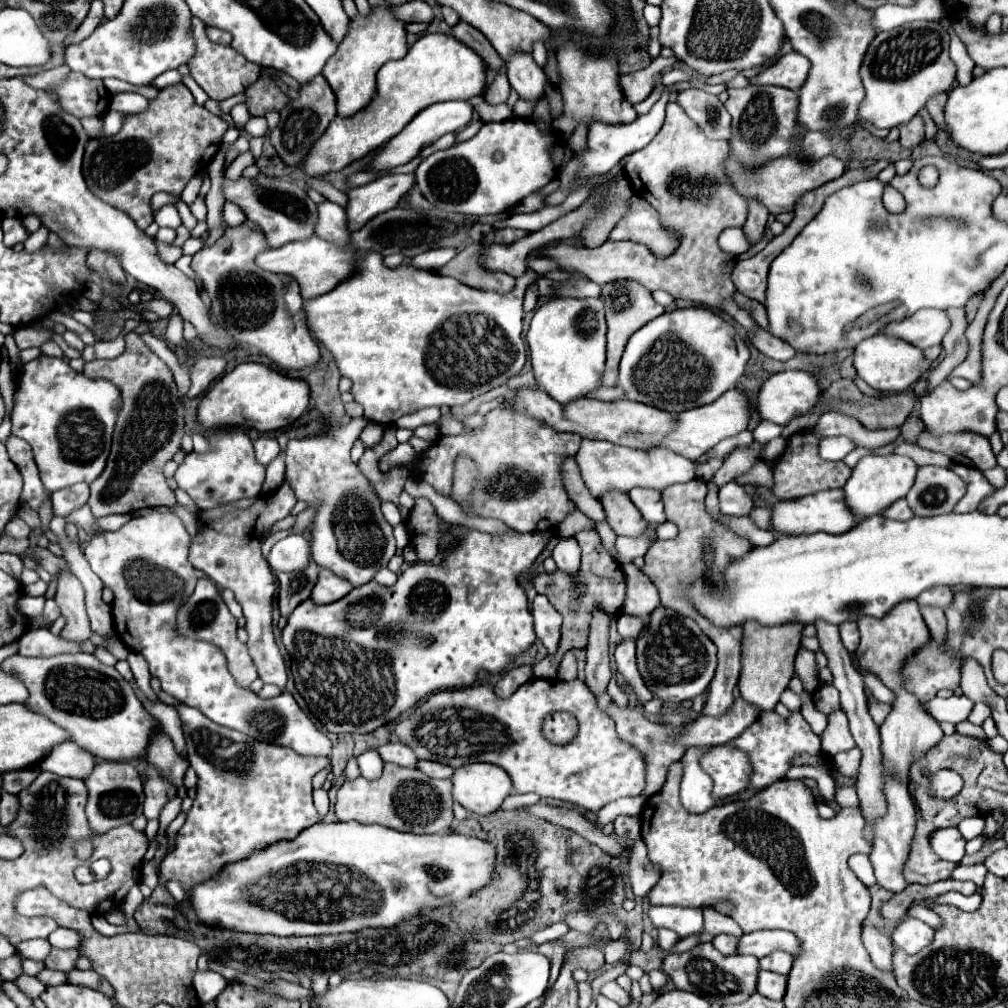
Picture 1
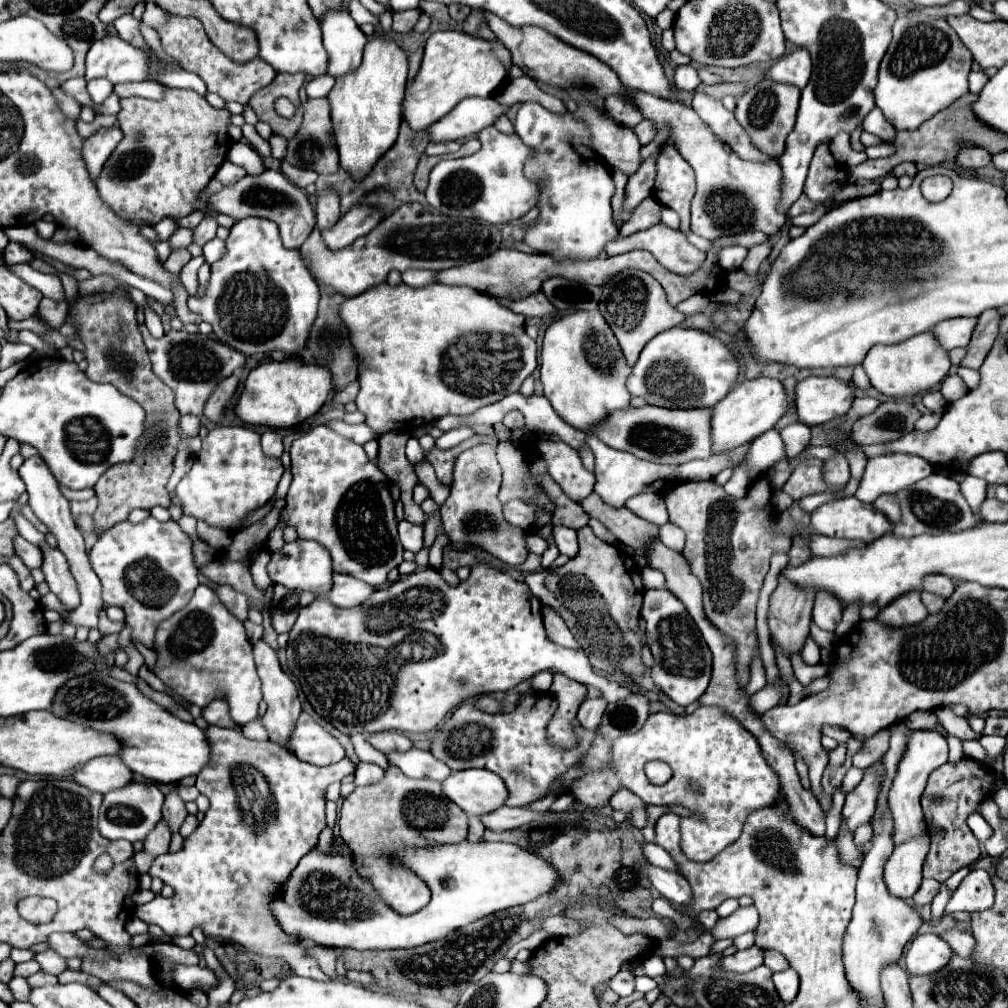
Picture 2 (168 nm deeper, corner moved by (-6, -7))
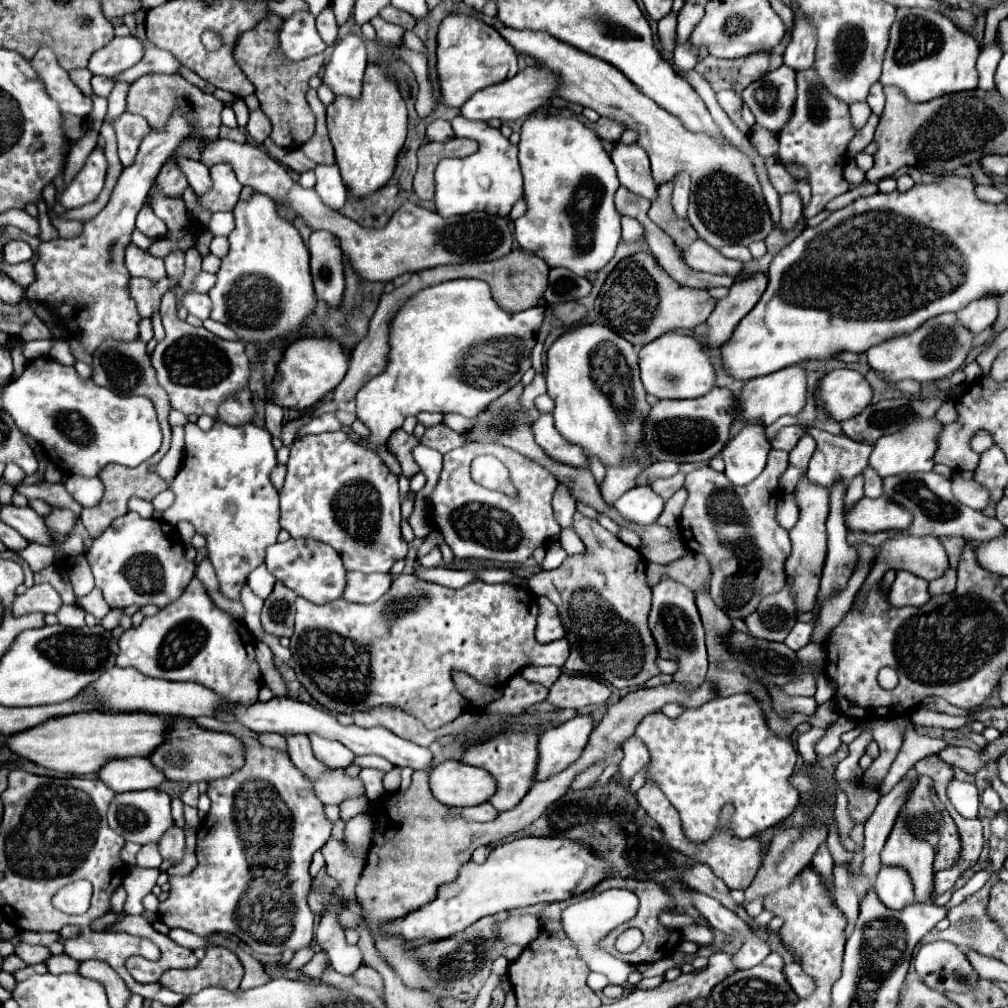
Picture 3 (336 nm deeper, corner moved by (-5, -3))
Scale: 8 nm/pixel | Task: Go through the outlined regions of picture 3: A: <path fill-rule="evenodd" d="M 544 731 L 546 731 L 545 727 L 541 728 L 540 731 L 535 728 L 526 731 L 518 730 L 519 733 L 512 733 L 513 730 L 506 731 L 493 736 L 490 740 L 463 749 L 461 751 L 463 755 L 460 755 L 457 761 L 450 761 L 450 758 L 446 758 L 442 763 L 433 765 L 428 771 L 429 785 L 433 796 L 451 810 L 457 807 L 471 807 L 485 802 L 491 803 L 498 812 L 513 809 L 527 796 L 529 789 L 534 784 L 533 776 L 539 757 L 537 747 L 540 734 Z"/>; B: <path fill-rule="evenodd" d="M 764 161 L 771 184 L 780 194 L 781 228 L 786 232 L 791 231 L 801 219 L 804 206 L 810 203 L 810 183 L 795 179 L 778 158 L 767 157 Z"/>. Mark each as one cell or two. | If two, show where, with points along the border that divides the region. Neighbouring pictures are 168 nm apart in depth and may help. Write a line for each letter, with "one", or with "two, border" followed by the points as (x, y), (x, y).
A: two, border (460, 759), (483, 768), (490, 775), (495, 783), (495, 789), (488, 801)
B: two, border (780, 195), (792, 192), (804, 205)

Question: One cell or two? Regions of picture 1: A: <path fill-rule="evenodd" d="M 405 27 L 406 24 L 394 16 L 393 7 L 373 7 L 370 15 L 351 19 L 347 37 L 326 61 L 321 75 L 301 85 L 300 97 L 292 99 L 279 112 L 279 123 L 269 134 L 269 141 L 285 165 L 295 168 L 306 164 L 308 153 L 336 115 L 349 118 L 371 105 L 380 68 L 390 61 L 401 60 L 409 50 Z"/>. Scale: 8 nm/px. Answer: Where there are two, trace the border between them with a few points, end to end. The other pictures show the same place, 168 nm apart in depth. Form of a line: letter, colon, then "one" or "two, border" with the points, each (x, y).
A: two, border (321, 74), (335, 96), (337, 114)

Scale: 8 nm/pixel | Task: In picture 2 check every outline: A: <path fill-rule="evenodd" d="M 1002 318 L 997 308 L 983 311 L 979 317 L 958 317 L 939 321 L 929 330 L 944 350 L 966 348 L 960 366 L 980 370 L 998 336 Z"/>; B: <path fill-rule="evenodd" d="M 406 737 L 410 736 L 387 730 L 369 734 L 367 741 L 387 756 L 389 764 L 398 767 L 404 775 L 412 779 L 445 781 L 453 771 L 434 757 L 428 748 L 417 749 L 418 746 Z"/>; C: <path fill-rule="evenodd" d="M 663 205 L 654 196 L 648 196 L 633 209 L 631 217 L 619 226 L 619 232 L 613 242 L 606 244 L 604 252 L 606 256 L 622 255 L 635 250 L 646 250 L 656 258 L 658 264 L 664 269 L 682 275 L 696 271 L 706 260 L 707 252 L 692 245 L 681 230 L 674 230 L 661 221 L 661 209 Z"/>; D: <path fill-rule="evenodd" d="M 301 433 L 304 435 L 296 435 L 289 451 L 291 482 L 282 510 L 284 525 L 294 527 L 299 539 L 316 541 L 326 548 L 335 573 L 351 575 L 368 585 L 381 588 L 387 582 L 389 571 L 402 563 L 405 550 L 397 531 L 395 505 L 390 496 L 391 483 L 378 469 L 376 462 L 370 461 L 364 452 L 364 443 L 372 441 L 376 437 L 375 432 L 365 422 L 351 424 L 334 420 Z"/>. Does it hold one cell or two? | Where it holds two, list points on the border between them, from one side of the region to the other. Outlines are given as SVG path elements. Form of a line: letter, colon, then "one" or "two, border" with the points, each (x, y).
A: two, border (977, 318), (971, 333), (965, 347)
B: two, border (415, 746), (403, 752), (395, 751), (386, 755)
C: two, border (660, 221), (651, 224), (643, 230), (638, 230), (624, 238), (615, 240)
D: two, border (326, 425), (344, 436), (362, 446)

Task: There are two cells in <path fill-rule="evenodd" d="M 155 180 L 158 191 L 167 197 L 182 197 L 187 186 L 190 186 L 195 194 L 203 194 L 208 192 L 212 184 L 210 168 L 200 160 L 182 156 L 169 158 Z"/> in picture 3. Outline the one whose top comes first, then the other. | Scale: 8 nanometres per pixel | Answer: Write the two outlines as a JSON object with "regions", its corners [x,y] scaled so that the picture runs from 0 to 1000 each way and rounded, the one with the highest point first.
{"regions":[[[[171,155],[173,163],[178,166],[181,174],[186,177],[187,185],[188,185],[193,192],[201,192],[206,190],[209,186],[208,167],[205,167],[198,159],[192,159],[188,156]]],[[[171,157],[163,162],[154,179],[157,189],[166,195],[181,195],[182,188],[187,185],[186,177],[181,174]]]]}

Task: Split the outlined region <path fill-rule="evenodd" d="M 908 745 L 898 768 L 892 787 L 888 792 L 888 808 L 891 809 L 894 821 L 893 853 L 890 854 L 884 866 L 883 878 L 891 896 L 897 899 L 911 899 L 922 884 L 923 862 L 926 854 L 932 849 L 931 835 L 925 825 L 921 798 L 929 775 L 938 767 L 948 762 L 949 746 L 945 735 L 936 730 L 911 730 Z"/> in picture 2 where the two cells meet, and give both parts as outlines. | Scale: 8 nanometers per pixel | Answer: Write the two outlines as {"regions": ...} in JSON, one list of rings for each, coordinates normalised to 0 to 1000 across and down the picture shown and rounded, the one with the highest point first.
{"regions":[[[[904,724],[902,730],[901,739],[890,759],[889,771],[881,786],[881,802],[884,803],[887,814],[886,834],[888,837],[903,833],[919,820],[914,801],[915,788],[917,788],[922,769],[938,758],[941,750],[941,740],[937,728],[929,724]]],[[[920,820],[903,833],[888,837],[877,859],[876,871],[884,889],[904,892],[915,877],[916,855],[925,842],[924,828]]]]}

